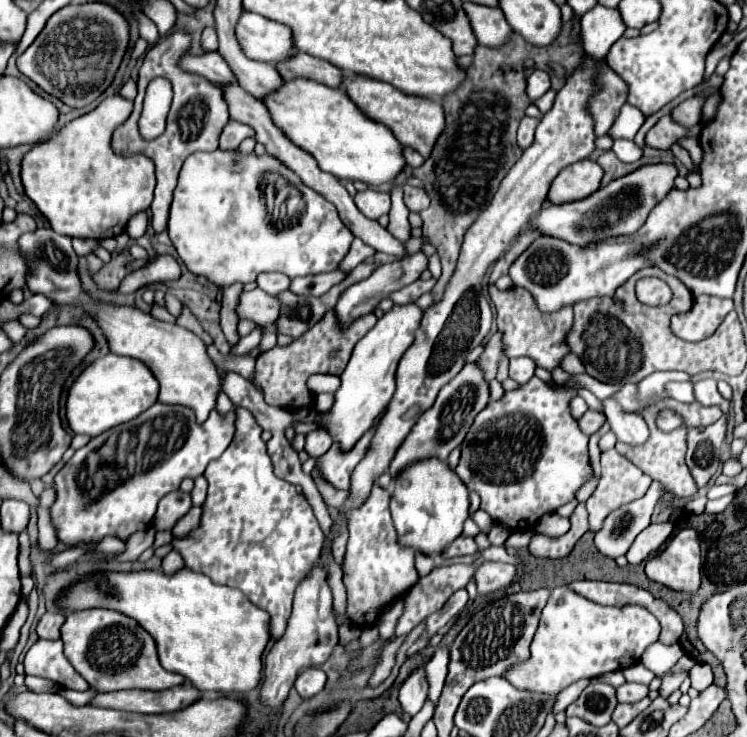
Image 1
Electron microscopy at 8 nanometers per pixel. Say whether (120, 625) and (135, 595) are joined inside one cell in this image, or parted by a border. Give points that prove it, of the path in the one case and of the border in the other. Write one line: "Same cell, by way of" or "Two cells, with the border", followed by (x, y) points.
Two cells, with the border (68, 612), (90, 608), (107, 608), (117, 610), (119, 613), (126, 614), (127, 617), (134, 618), (154, 638), (160, 663)

